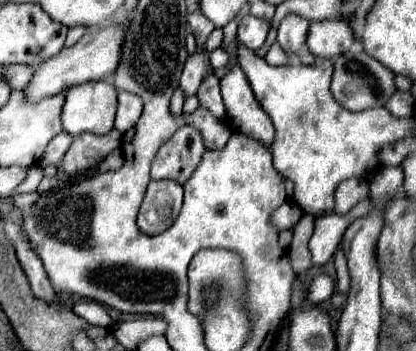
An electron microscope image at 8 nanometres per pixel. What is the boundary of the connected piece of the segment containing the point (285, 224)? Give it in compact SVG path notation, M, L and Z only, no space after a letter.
M288 200L282 208L278 208L278 210L274 212L274 216L272 216L274 224L278 226L278 230L288 230L288 228L292 228L300 218L302 218L302 210L300 210L294 202L290 202L290 200Z

